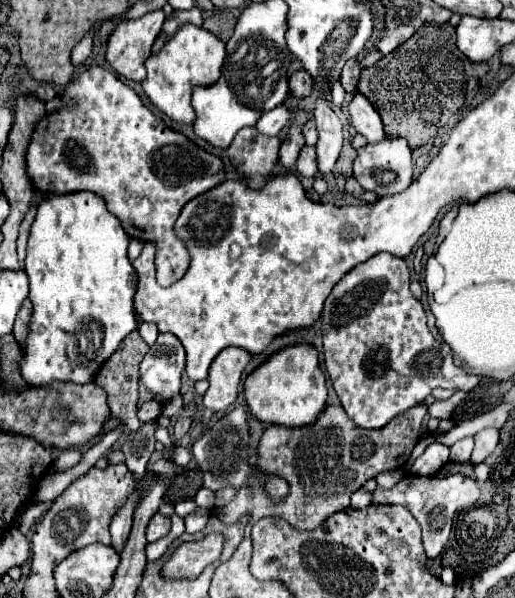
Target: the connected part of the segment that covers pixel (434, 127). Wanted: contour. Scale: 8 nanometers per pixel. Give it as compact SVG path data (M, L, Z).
M427 23L421 29L417 29L409 41L399 45L399 49L395 49L395 53L389 53L375 65L361 71L359 93L363 93L371 101L375 111L381 115L387 137L403 137L403 139L407 139L411 149L417 149L417 147L427 145L429 139L433 139L439 133L439 129L443 129L447 125L447 121L461 111L461 107L465 105L469 77L481 79L483 75L487 75L487 71L489 71L487 63L475 65L459 53L459 49L455 45L455 29L449 23L443 23L443 25Z

